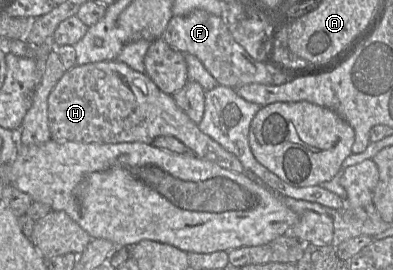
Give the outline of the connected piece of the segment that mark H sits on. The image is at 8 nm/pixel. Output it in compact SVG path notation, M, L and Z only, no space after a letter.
M117 60L76 65L66 70L49 94L48 121L52 139L77 143L152 144L159 136L173 136L197 157L244 174L258 185L271 190L256 175L245 170L235 155L204 134L178 107L172 95L162 92L145 73L135 71Z

